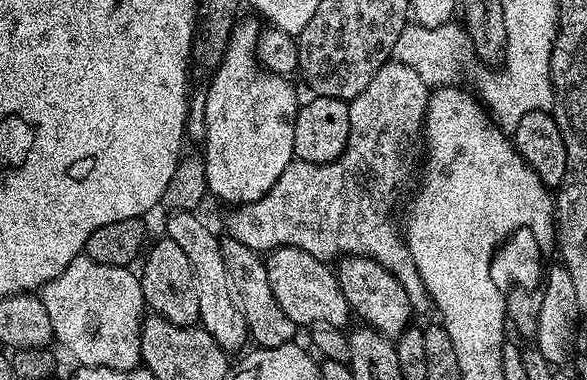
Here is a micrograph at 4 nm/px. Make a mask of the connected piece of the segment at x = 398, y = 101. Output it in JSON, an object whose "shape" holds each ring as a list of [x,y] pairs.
{"shape":[[[388,61],[384,63],[381,69],[377,69],[377,73],[373,77],[373,81],[369,81],[369,85],[361,92],[356,99],[350,100],[349,103],[349,141],[343,154],[335,160],[334,163],[310,163],[304,159],[292,158],[291,164],[285,169],[285,173],[281,173],[281,177],[277,177],[277,181],[273,185],[273,189],[269,189],[269,193],[265,193],[257,201],[252,203],[244,203],[236,206],[235,211],[227,219],[227,227],[230,238],[241,241],[241,245],[249,245],[249,249],[260,253],[270,253],[277,247],[296,247],[305,253],[309,253],[313,257],[324,261],[335,261],[340,257],[348,255],[365,255],[368,259],[377,261],[385,269],[389,269],[389,273],[393,273],[393,277],[397,277],[397,281],[401,281],[401,289],[405,289],[405,293],[409,293],[409,301],[411,302],[412,312],[431,311],[433,304],[431,294],[425,289],[425,285],[421,281],[421,273],[417,273],[417,265],[413,261],[410,249],[407,248],[407,240],[404,232],[395,224],[395,202],[399,199],[399,190],[406,185],[411,179],[411,174],[416,174],[417,163],[415,167],[415,158],[421,155],[421,136],[423,135],[423,121],[427,117],[427,101],[429,98],[429,86],[419,76],[418,70],[411,68],[407,64],[396,61]]]}

